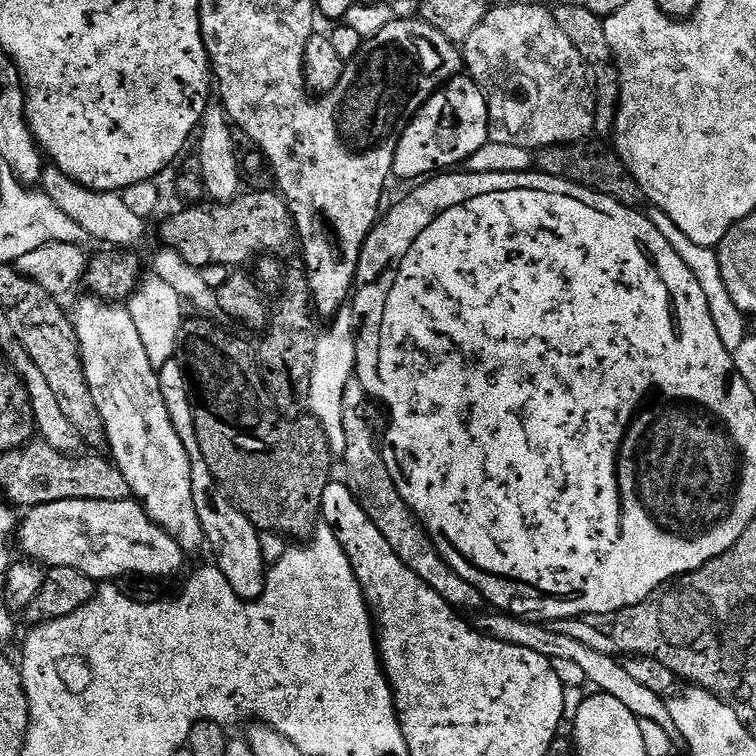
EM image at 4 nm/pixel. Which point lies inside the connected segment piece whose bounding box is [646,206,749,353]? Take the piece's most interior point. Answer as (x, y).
(704, 262)

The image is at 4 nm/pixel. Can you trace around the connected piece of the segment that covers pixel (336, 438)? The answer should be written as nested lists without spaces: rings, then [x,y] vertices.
[[[345,306],[336,313],[328,329],[316,337],[314,350],[314,371],[310,374],[310,394],[308,412],[322,426],[328,435],[328,445],[333,457],[343,457],[346,450],[346,434],[342,430],[342,397],[346,394],[346,382],[354,378],[356,371],[357,321],[351,307]]]

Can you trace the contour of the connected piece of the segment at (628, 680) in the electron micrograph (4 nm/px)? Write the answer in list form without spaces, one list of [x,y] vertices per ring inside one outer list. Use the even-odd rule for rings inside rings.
[[[492,610],[489,613],[489,616],[484,620],[485,626],[483,625],[483,627],[486,629],[486,635],[490,638],[494,638],[498,642],[522,646],[526,650],[534,650],[538,654],[547,656],[551,661],[558,658],[567,658],[570,662],[578,662],[578,666],[582,666],[582,670],[586,670],[588,684],[593,689],[618,698],[618,702],[622,702],[622,706],[626,706],[626,710],[633,712],[637,720],[653,720],[658,722],[667,732],[676,732],[674,718],[670,718],[668,700],[665,697],[654,694],[654,690],[649,690],[647,686],[641,686],[628,673],[623,663],[615,655],[598,653],[596,650],[588,649],[582,642],[575,641],[574,638],[568,638],[563,634],[551,633],[543,623],[505,614],[499,610]]]

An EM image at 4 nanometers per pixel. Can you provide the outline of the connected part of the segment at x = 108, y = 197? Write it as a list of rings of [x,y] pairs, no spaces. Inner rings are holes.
[[[55,166],[45,167],[42,191],[58,206],[59,210],[78,222],[85,230],[87,237],[101,240],[104,246],[115,246],[120,250],[128,250],[144,236],[146,221],[138,218],[127,208],[123,195],[115,192],[95,192],[72,180]]]

